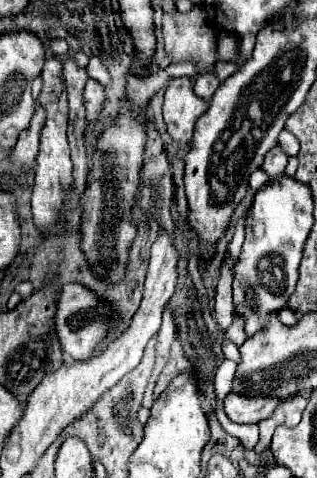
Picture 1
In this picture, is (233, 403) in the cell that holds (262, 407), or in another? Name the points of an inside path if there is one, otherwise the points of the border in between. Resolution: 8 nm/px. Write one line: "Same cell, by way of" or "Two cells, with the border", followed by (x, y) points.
Same cell, by way of (248, 409)

